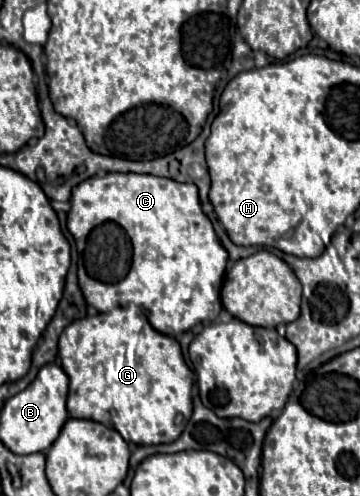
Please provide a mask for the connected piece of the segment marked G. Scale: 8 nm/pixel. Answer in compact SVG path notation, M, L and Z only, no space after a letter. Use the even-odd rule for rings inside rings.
M115 308L115 310L111 310L111 312L105 312L105 314L97 314L97 316L87 316L87 318L81 318L81 320L75 320L75 322L71 322L65 330L63 330L63 334L59 336L59 358L61 358L61 366L63 366L63 370L67 372L67 376L69 376L69 398L67 398L67 410L69 410L70 418L85 418L85 420L95 420L95 422L101 422L101 424L105 424L105 426L111 426L111 428L119 431L124 440L128 443L134 444L163 444L163 442L175 442L175 438L179 438L179 434L183 432L183 426L185 426L185 422L191 418L191 410L193 410L193 404L191 404L191 386L193 386L193 372L187 368L187 364L185 364L185 360L183 360L183 354L181 354L181 348L179 348L179 342L175 340L175 338L171 338L171 336L167 336L167 334L159 334L149 322L147 322L147 318L143 318L143 316L137 316L137 314L133 314L133 312L129 312L127 308ZM177 414L183 414L183 426L177 426L175 424L175 416Z

